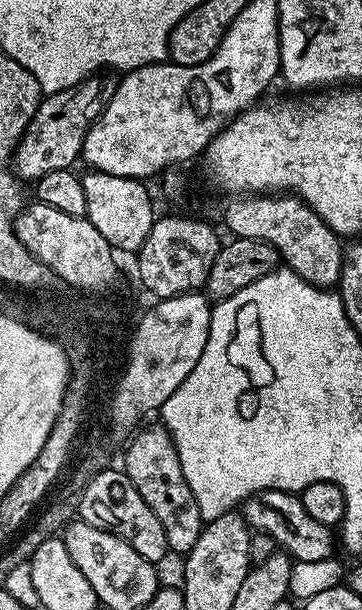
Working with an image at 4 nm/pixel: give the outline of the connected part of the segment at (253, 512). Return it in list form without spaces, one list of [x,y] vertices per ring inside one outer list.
[[[275,490],[258,492],[244,501],[242,515],[248,521],[249,528],[270,534],[277,549],[287,552],[293,561],[313,562],[334,556],[333,529],[322,526],[322,522],[318,522],[315,518],[310,518],[310,514],[306,514],[306,506],[302,506],[299,495]]]

